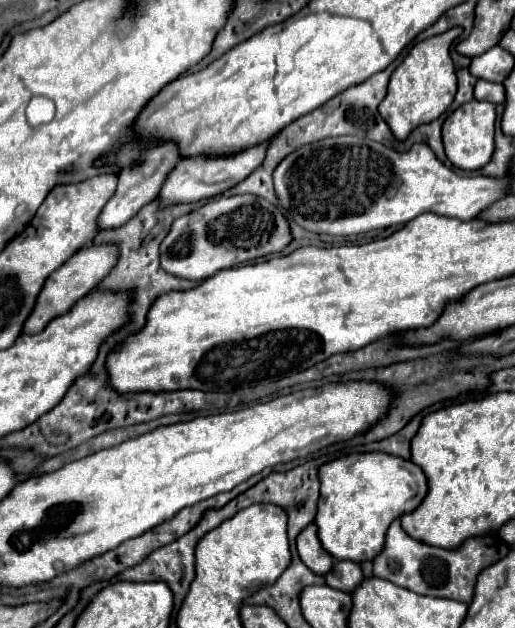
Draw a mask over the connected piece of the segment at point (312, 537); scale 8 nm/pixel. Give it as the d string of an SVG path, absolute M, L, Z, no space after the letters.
M315 523L307 525L307 527L297 535L297 553L299 553L301 561L303 561L311 571L315 571L315 573L319 573L319 575L325 575L325 573L331 569L331 565L333 565L331 555L321 549Z

